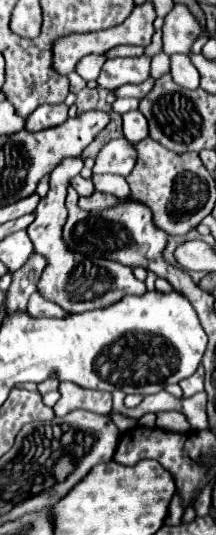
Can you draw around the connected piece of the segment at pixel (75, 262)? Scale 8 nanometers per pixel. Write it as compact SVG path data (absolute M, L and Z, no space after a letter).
M64 159L64 163L60 163L52 171L48 195L40 199L34 211L34 221L26 229L28 237L32 239L34 253L42 253L48 259L48 267L42 273L38 291L46 299L64 307L68 313L84 313L90 309L108 307L112 303L118 303L126 295L146 293L146 283L134 277L132 267L126 267L116 261L106 261L106 259L96 259L96 257L86 257L82 253L74 253L62 241L62 225L66 221L66 207L64 207L66 187L68 187L68 181L82 171L82 167L84 167L82 159Z

